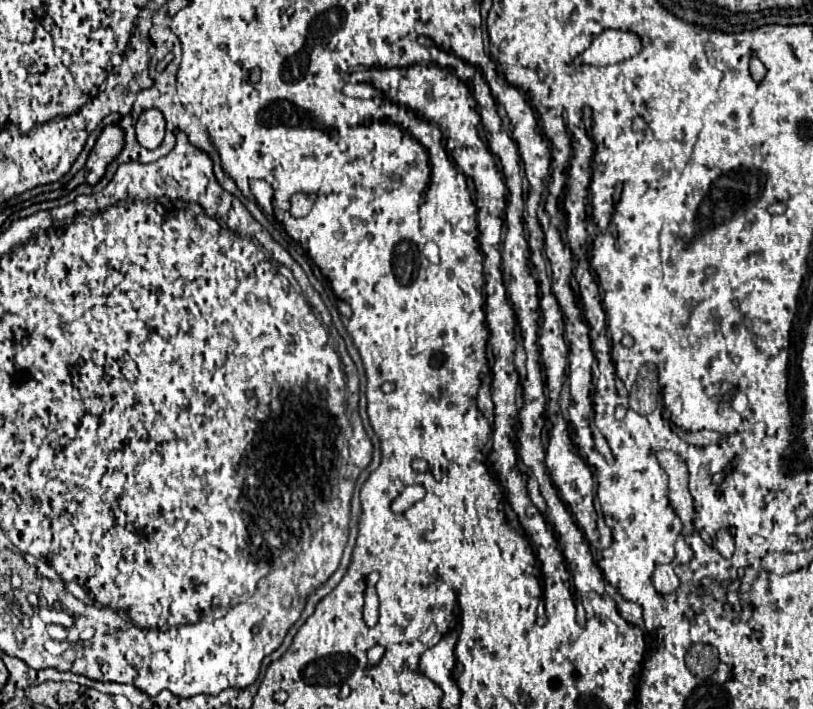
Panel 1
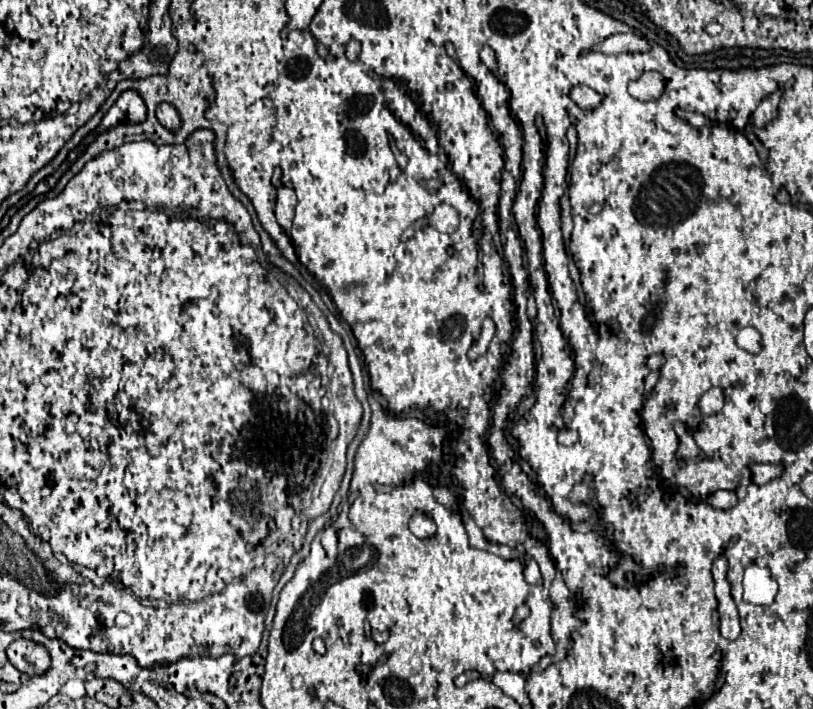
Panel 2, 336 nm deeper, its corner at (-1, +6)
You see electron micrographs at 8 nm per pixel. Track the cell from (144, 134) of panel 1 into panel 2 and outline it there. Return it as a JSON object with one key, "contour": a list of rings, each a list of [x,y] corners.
{"contour":[[[162,102],[162,104],[156,108],[156,118],[158,118],[158,122],[160,122],[164,128],[168,128],[168,130],[176,130],[176,128],[180,126],[180,116],[178,116],[178,112],[176,112],[176,108],[174,108],[172,104]]]}

